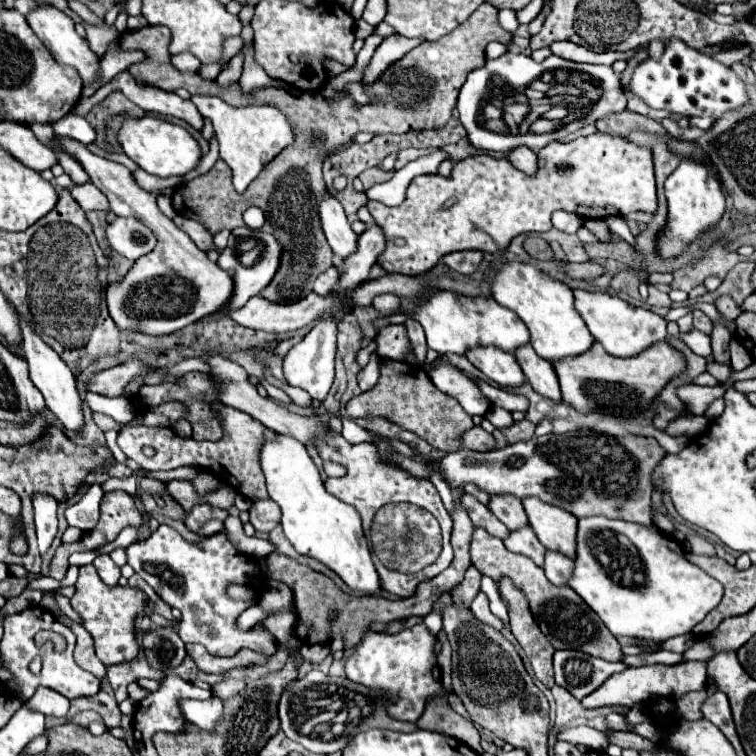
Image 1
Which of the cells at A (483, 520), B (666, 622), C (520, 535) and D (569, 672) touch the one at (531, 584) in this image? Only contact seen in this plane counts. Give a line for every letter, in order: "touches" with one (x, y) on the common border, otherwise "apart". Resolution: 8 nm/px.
A: touches (489, 532)
B: touches (591, 609)
C: touches (520, 554)
D: touches (588, 654)

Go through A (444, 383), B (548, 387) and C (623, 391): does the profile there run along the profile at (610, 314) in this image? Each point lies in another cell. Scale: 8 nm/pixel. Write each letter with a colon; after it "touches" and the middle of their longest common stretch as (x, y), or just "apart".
A: apart
B: apart
C: touches (626, 356)

